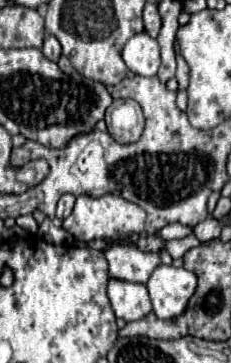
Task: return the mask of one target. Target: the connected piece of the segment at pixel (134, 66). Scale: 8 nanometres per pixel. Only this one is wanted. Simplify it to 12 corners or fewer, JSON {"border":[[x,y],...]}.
{"border":[[147,32],[123,46],[123,62],[133,74],[155,76],[159,44]]}

